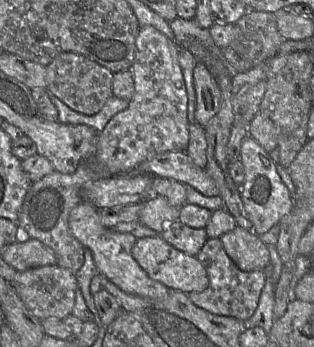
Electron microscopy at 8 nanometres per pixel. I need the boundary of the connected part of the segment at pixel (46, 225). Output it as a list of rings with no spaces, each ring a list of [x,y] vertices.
[[[140,26],[136,36],[136,54],[131,70],[133,72],[135,92],[127,108],[114,115],[106,127],[99,133],[95,154],[76,168],[73,173],[53,171],[29,188],[22,204],[17,224],[26,238],[39,240],[51,248],[56,256],[56,265],[76,274],[84,263],[85,247],[72,235],[68,225],[71,210],[82,202],[85,187],[97,179],[108,178],[133,169],[153,156],[169,151],[185,151],[189,143],[188,97],[186,85],[179,62],[179,44],[166,37],[153,26]]]

